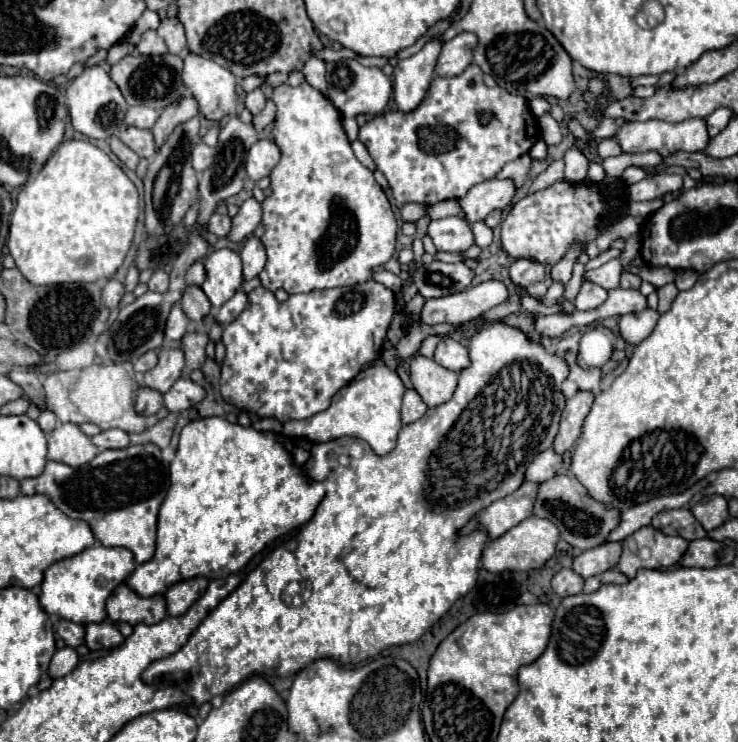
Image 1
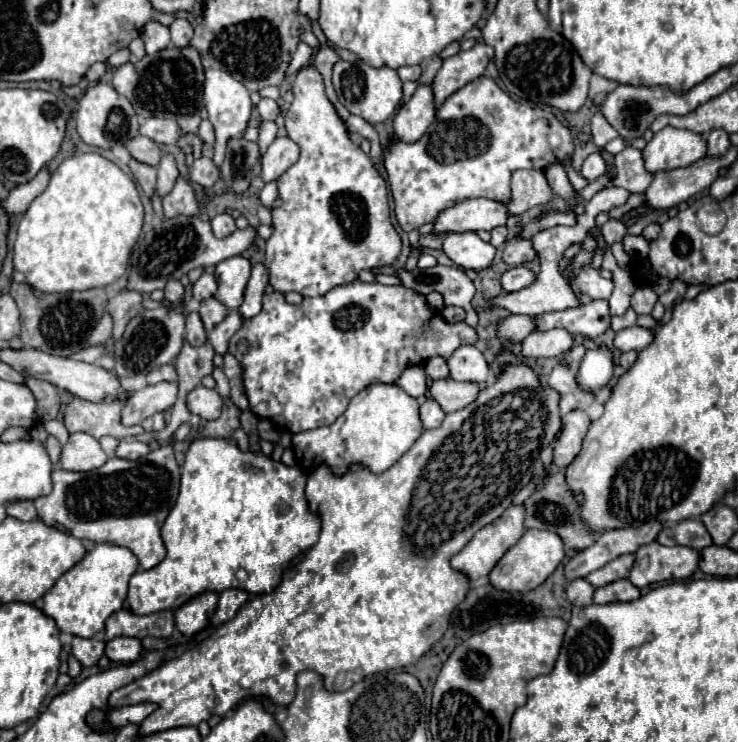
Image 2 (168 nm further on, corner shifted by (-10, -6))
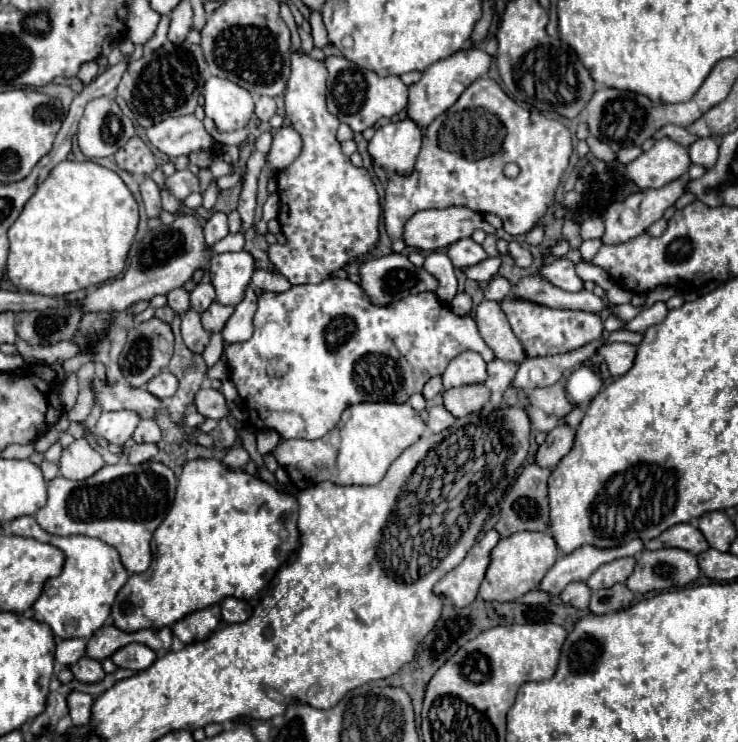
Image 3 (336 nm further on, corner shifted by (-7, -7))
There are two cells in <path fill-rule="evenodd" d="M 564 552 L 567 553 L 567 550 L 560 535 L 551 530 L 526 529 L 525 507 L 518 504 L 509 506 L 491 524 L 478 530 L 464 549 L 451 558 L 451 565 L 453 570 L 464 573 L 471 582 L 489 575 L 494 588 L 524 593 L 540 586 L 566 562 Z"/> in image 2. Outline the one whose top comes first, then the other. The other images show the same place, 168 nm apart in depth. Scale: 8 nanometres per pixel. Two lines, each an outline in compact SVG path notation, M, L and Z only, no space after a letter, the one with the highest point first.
M523 504L509 506L509 508L504 510L501 516L493 520L491 524L478 530L471 540L466 543L464 549L460 550L458 554L455 554L455 556L451 558L453 570L464 573L471 582L485 575L489 575L492 568L498 563L498 560L506 554L510 547L514 546L514 544L522 538L525 530L525 507Z
M526 529L522 538L507 550L506 554L489 573L489 581L498 590L508 592L529 592L544 583L557 567L562 566L567 560L564 558L566 547L560 535L551 530Z

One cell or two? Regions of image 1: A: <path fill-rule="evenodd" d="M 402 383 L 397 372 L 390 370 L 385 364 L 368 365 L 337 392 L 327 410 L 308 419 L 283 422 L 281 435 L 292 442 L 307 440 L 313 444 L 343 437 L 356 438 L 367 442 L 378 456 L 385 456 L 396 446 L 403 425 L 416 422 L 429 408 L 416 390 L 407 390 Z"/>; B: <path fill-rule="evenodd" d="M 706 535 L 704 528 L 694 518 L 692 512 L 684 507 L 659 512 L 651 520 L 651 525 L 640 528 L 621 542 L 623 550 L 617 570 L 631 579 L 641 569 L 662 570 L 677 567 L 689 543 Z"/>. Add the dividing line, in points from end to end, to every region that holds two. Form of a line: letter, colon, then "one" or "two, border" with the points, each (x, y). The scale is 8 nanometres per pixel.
A: two, border (406, 389), (403, 393), (400, 407), (400, 418), (403, 424)
B: two, border (650, 525), (664, 533), (679, 535), (689, 542)

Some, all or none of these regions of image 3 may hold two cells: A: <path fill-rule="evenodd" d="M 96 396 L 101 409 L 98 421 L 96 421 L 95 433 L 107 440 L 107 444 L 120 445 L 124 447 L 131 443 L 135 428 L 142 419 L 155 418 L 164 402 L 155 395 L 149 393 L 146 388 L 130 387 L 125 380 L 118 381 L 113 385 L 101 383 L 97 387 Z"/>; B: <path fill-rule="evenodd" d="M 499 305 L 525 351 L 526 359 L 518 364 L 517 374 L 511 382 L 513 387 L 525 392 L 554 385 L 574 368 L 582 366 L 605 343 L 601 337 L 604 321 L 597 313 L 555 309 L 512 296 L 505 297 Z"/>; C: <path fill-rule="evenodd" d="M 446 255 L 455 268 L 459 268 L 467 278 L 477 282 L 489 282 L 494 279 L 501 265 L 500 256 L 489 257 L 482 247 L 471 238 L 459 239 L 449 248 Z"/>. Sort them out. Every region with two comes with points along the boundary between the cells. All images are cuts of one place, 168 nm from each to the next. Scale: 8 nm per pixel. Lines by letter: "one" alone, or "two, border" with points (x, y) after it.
A: two, border (101, 411), (132, 410), (141, 419)
B: two, border (601, 338), (568, 352), (526, 357)
C: two, border (487, 255), (483, 260), (470, 266), (463, 266), (460, 269)

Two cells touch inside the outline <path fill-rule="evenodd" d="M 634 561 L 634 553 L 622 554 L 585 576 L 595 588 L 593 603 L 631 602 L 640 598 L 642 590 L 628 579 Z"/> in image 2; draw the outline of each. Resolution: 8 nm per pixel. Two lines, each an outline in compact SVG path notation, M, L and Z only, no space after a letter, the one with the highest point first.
M634 553L622 554L622 556L618 556L618 558L614 558L614 560L604 564L602 568L586 575L585 579L592 584L594 588L601 588L616 580L628 579L634 561Z
M624 578L610 582L610 584L606 584L606 586L602 586L601 588L595 588L593 603L631 602L631 600L640 598L641 593L642 590L634 586L630 582L630 579Z

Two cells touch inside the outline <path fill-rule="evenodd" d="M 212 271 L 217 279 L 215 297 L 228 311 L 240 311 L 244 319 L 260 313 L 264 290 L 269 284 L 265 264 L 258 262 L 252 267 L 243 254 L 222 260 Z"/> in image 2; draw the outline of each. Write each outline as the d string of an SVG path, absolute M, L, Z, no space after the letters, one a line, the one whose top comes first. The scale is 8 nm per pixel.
M246 254L222 260L212 271L217 279L216 299L228 311L240 308L251 275L251 262Z
M262 262L251 267L251 275L244 293L244 301L241 302L240 311L244 319L253 318L262 310L263 294L269 284L268 268Z

